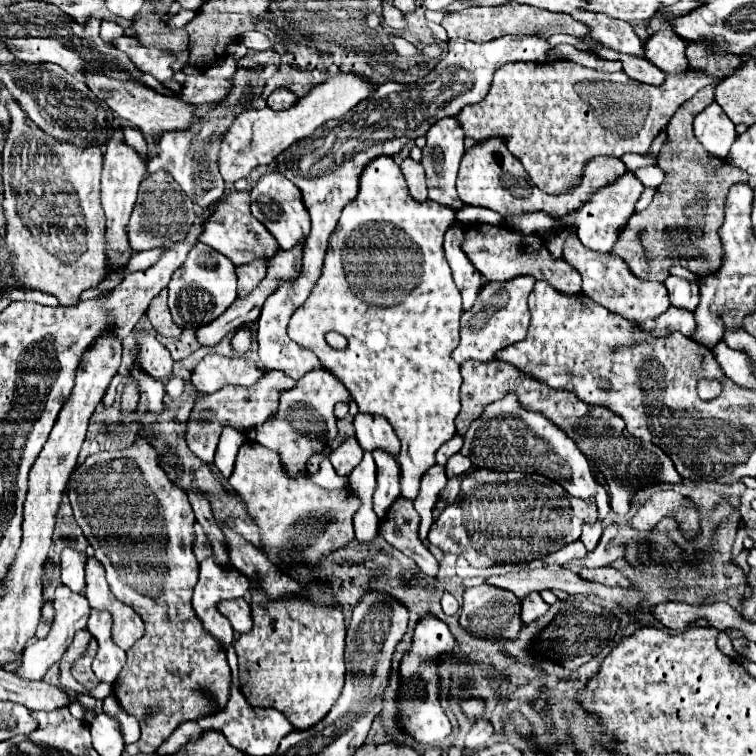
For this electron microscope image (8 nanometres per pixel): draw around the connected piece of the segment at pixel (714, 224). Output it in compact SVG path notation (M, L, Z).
M708 86L676 110L666 126L670 144L664 146L658 156L658 166L666 172L666 178L658 186L658 194L654 196L652 204L630 218L626 230L622 230L618 242L614 244L612 254L618 254L630 272L646 282L654 280L654 274L662 276L658 262L660 258L670 258L698 276L712 274L720 266L722 250L718 228L722 226L724 218L724 200L732 184L748 182L748 174L722 158L710 156L694 138L694 116L712 102L714 86Z

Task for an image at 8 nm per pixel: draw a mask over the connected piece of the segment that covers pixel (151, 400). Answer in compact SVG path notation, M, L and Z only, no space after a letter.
M138 366L130 370L130 376L136 380L140 390L140 400L136 408L138 414L146 414L146 412L160 414L164 410L164 384L152 378L150 374L146 374L144 370L138 370Z

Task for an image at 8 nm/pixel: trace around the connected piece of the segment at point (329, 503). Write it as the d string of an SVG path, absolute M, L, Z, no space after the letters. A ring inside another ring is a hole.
M244 442L240 446L236 464L234 464L234 472L228 478L228 484L240 494L248 514L260 526L260 542L280 562L310 562L310 564L314 564L330 550L344 546L354 538L352 516L360 506L356 494L350 488L324 490L308 480L288 480L280 468L280 456L274 450L268 450L258 442Z

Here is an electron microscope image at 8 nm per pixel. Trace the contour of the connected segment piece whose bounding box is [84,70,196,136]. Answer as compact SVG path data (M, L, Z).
M84 70L84 78L86 78L86 84L90 86L90 90L100 98L104 100L110 110L114 110L124 122L128 124L134 124L138 126L142 132L148 132L148 134L162 134L166 130L182 130L182 128L188 128L196 116L192 116L192 108L190 104L174 98L174 96L162 96L158 92L154 92L152 88L144 86L142 82L134 82L134 80L114 80L102 72L94 72L94 70Z

